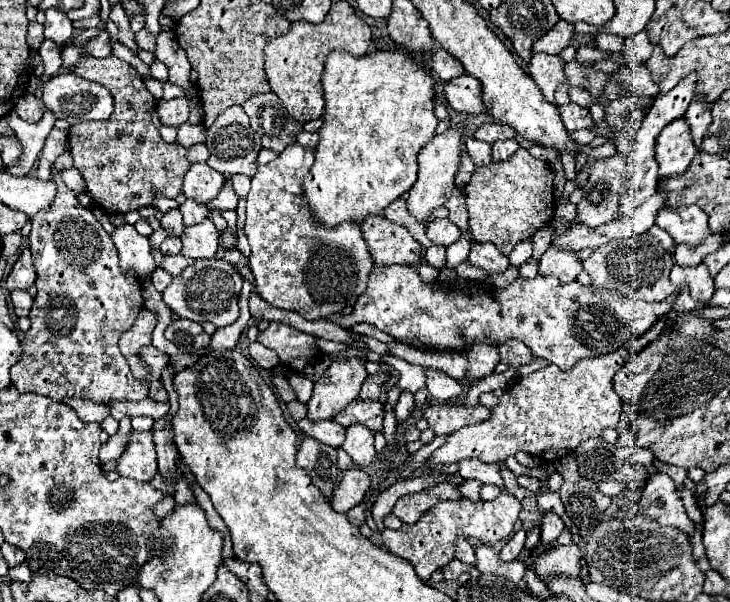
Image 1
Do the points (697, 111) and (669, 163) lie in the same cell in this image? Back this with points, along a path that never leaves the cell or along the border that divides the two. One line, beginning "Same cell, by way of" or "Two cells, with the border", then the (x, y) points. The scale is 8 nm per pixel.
Two cells, with the border (683, 118), (690, 127), (691, 139), (693, 140), (694, 146), (699, 151)

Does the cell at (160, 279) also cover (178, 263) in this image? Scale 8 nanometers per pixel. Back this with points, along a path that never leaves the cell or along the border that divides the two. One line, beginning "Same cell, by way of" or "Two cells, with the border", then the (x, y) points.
Two cells, with the border (160, 267), (162, 267), (166, 272), (168, 272), (168, 274), (171, 274), (173, 277)

